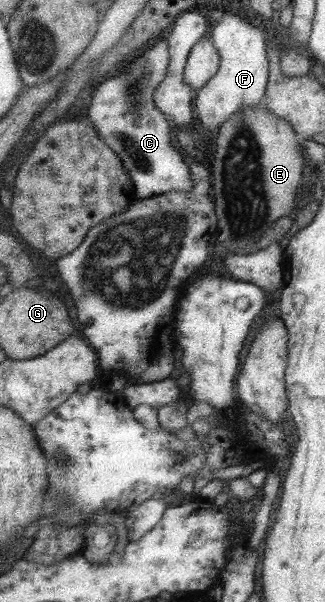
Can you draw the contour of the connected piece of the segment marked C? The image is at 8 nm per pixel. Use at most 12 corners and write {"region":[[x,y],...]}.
{"region":[[166,33],[96,81],[92,130],[138,200],[192,189],[155,108]]}

